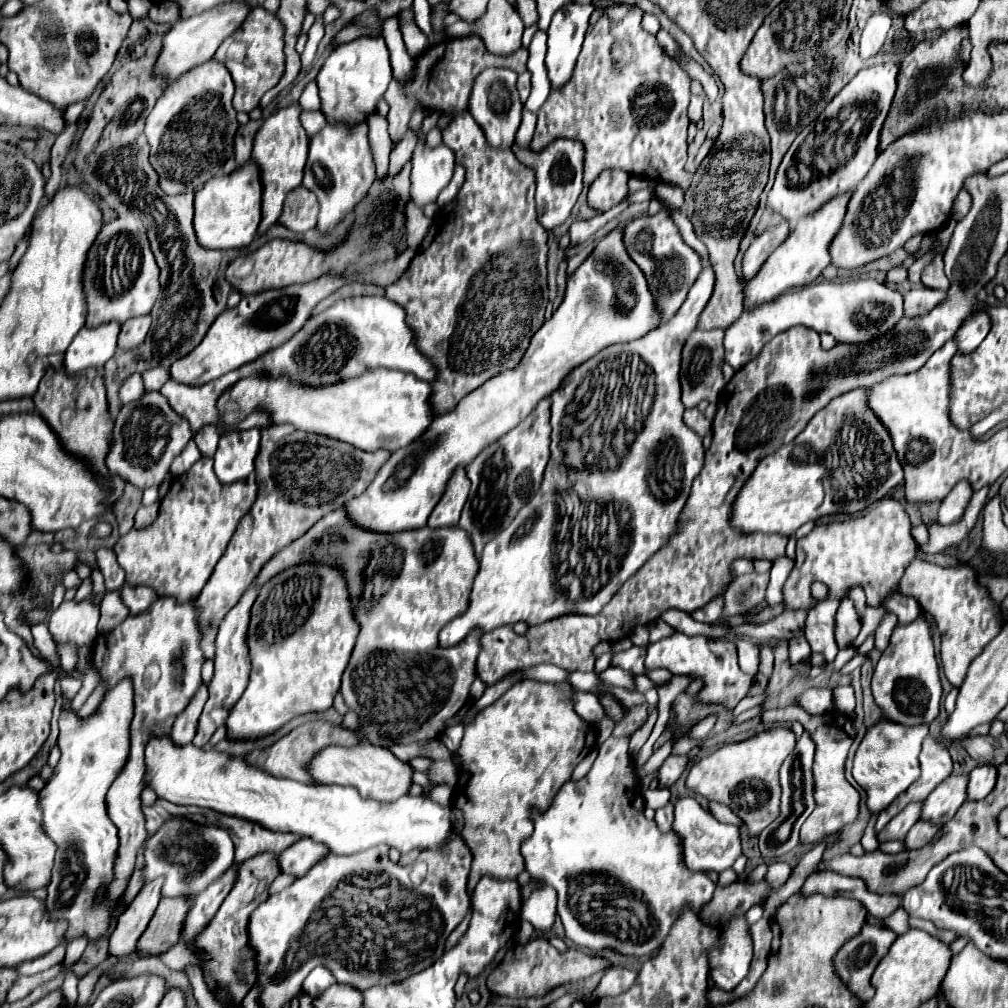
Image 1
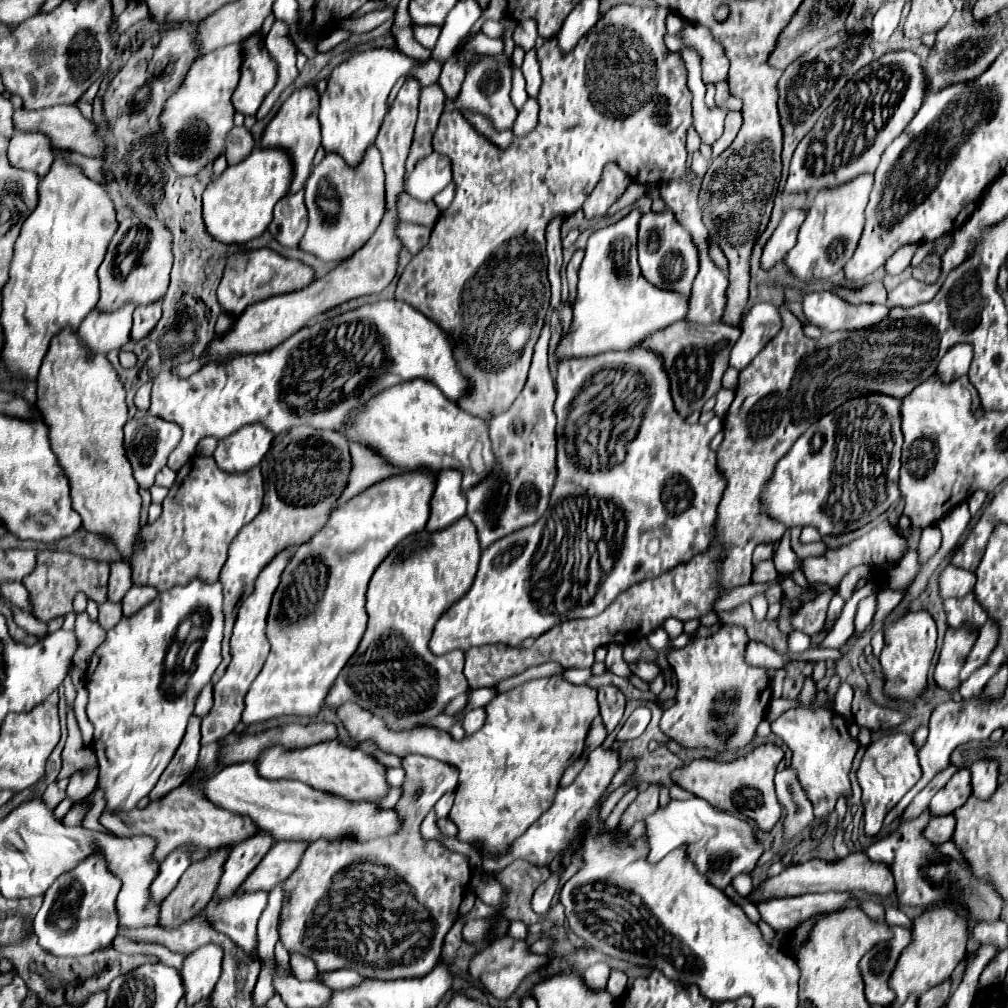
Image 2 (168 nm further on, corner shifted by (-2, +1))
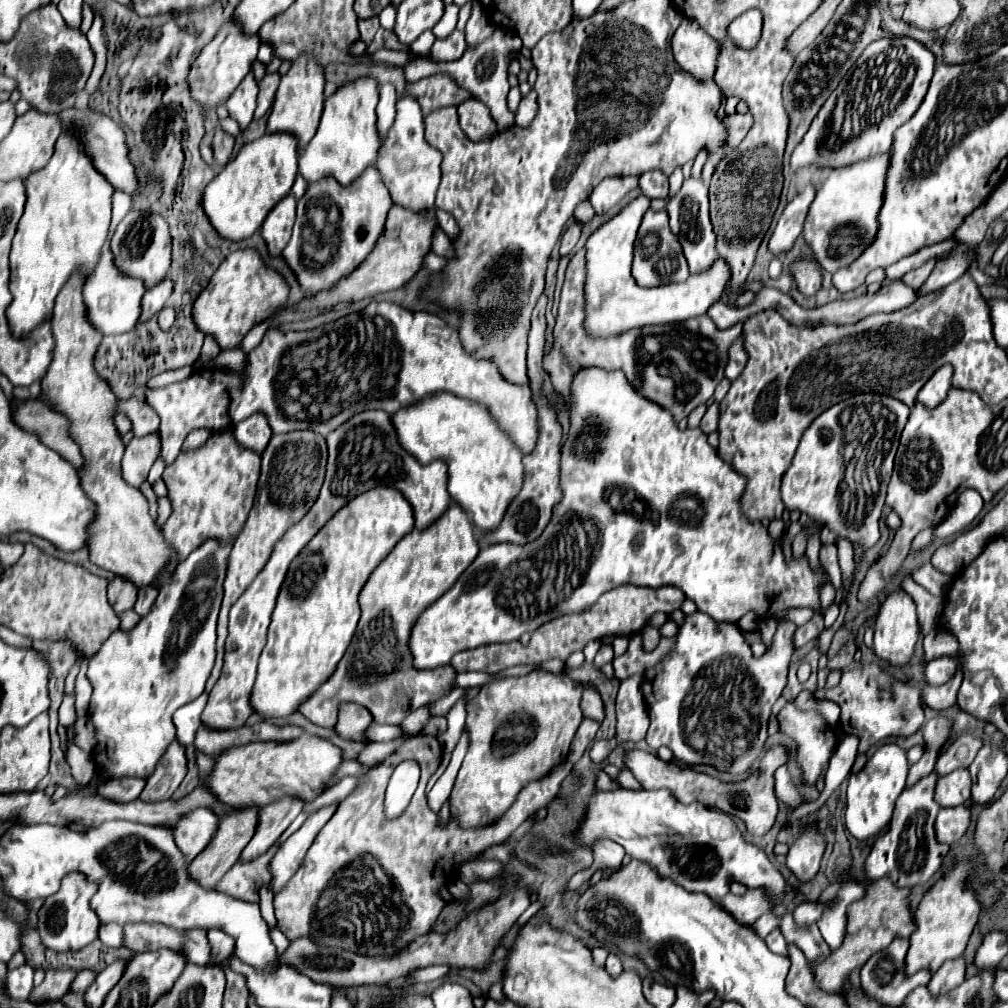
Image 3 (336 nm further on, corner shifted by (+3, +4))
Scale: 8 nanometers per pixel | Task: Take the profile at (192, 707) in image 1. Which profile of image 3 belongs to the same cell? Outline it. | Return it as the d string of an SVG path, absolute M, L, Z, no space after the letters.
M173 741L173 745L169 745L169 749L165 751L165 757L161 757L161 761L157 763L157 769L151 773L141 793L141 801L151 803L171 799L185 775L187 775L185 745Z

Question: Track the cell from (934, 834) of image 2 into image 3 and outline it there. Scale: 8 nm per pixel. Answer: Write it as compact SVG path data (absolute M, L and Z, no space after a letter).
M963 805L941 809L937 815L937 821L935 821L937 841L947 843L947 845L953 841L959 841L961 835L969 827L969 819L971 819L971 813Z

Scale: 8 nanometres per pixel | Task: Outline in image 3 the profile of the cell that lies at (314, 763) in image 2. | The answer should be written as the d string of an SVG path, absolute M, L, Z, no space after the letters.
M301 735L295 741L255 741L227 749L217 757L217 765L209 777L209 789L233 807L261 807L283 797L295 797L303 803L317 799L325 791L325 783L343 763L343 753L337 745L323 737Z

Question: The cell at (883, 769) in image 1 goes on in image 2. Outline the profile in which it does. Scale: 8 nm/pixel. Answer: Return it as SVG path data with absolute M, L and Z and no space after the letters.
M890 734L866 748L866 754L858 768L858 784L862 788L864 804L864 832L876 836L882 828L884 816L902 800L902 796L920 780L922 770L918 764L918 748L908 734Z

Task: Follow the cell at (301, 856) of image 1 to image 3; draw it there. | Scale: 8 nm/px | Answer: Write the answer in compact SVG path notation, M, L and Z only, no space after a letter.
M275 843L265 855L249 861L249 863L241 863L237 861L227 875L217 883L217 891L227 893L231 897L241 897L245 901L259 901L259 889L271 881L271 871L269 871L269 863L273 859L273 855L277 853L279 845Z

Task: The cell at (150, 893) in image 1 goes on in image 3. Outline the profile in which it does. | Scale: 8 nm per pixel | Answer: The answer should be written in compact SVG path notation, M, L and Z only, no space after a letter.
M197 809L193 813L187 813L177 823L177 827L173 829L173 837L187 863L193 861L207 847L207 843L215 835L217 823L217 817L213 817L209 809Z

